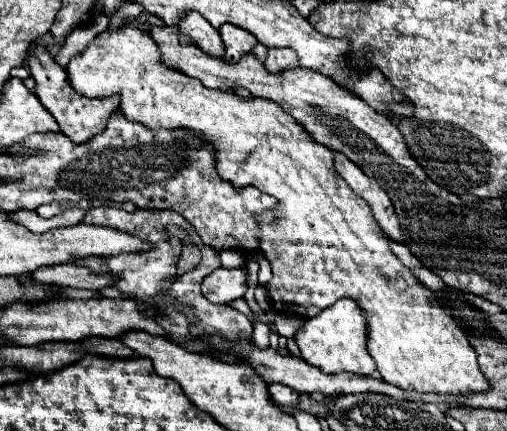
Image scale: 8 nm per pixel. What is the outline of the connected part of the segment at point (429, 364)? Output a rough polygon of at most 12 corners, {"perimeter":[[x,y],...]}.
{"perimeter":[[132,24],[68,62],[88,98],[214,144],[258,216],[276,312],[338,298],[406,392],[490,390],[334,152],[276,102],[164,66]]}

